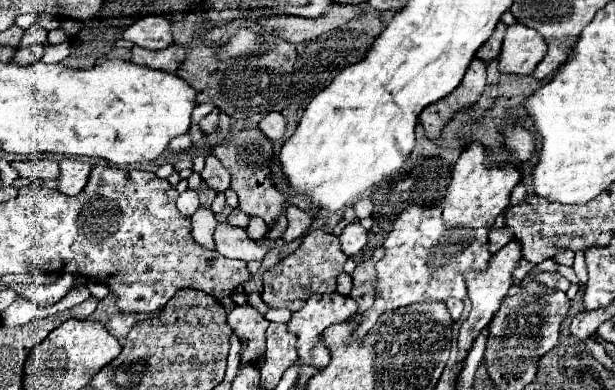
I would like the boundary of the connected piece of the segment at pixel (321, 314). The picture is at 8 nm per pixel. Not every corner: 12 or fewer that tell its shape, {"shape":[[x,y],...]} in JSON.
{"shape":[[338,292],[312,296],[292,314],[288,332],[298,360],[324,368],[330,352],[322,332],[358,310]]}

